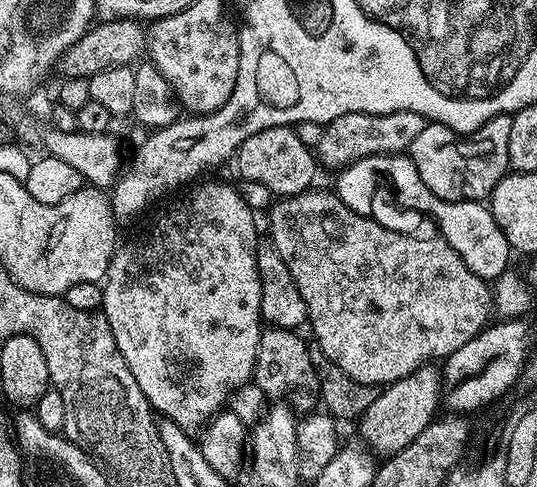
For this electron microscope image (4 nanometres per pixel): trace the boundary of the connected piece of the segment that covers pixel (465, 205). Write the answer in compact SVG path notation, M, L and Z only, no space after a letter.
M385 155L383 157L363 157L361 161L353 161L345 165L335 174L334 192L350 211L371 214L372 200L376 197L376 188L380 181L385 181L396 192L396 201L404 209L413 209L416 213L425 213L436 220L439 236L447 241L448 246L474 271L479 277L495 279L501 277L509 268L508 253L510 246L506 235L498 227L492 217L491 208L479 201L447 201L438 199L426 183L422 183L422 175L418 175L418 167L414 167L412 158L407 155Z

